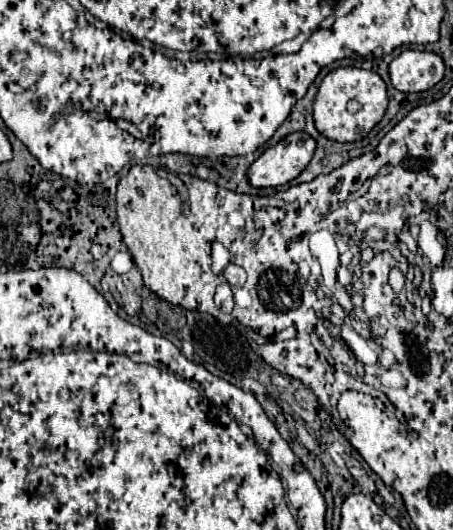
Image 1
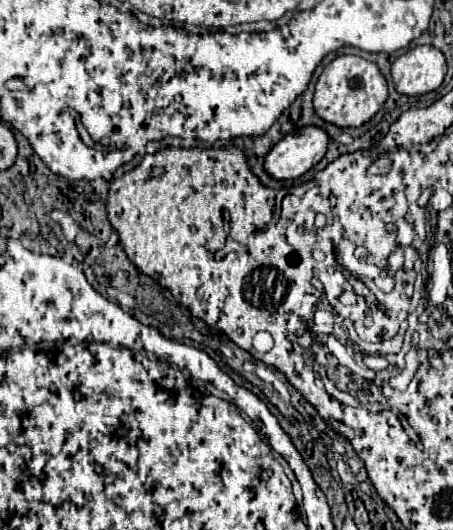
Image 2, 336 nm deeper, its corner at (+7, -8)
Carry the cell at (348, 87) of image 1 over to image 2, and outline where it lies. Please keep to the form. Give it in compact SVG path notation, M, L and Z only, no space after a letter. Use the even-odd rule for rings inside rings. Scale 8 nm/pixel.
M341 55L333 59L317 79L313 107L315 113L337 127L361 127L367 123L385 103L387 99L387 81L377 69L375 63L365 61L357 55Z

